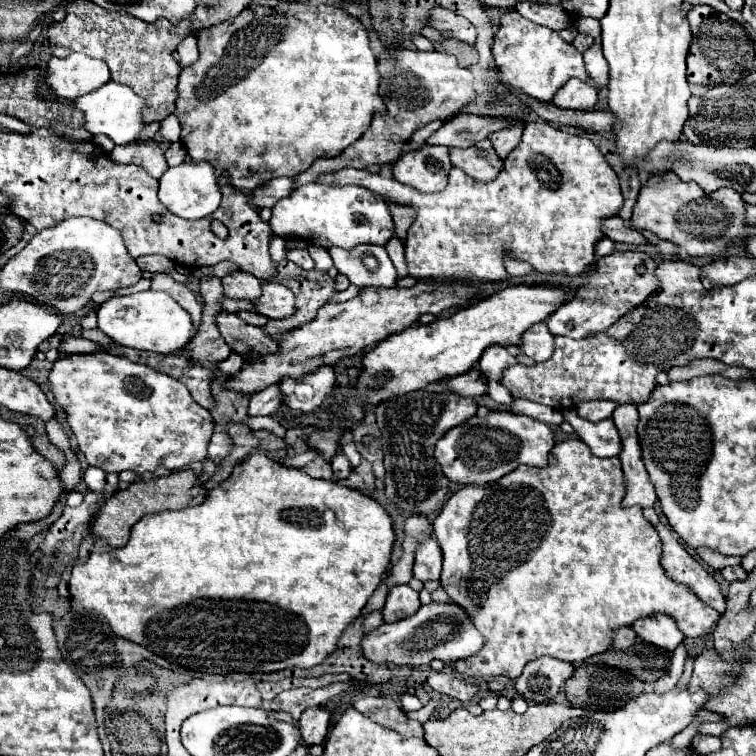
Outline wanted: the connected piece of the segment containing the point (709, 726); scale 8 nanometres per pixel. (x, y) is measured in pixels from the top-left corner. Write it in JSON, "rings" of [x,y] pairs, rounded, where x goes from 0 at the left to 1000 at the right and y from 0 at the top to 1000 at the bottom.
{"rings":[[[933,955],[925,960],[927,971],[938,971],[938,974],[956,974],[959,966],[964,966],[967,960],[962,955]]]}

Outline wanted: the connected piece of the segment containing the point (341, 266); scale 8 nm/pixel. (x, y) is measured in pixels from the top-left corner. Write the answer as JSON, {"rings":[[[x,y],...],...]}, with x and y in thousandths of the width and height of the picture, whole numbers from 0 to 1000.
{"rings":[[[475,323],[464,331],[438,328],[435,331],[448,362],[456,362],[467,376],[483,378],[509,378],[517,381],[525,373],[520,347],[512,339],[509,325]]]}

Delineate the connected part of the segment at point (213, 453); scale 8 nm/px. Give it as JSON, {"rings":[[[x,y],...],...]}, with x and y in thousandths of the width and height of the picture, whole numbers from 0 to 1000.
{"rings":[[[284,571],[279,577],[279,585],[276,585],[276,606],[290,614],[308,593],[308,582],[300,571]]]}

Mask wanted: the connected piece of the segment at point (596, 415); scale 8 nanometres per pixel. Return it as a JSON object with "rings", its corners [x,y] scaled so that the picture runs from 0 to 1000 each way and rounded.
{"rings":[[[783,529],[774,532],[774,534],[766,534],[761,542],[763,542],[763,550],[779,556],[779,558],[792,558],[792,556],[800,556],[811,548],[813,542],[813,532],[803,529]]]}

